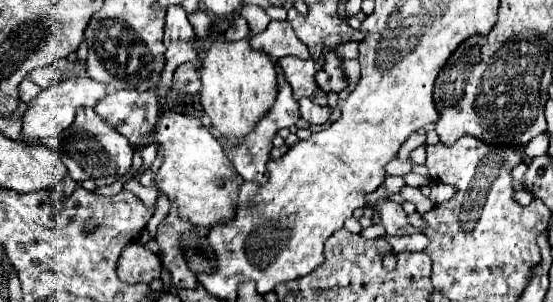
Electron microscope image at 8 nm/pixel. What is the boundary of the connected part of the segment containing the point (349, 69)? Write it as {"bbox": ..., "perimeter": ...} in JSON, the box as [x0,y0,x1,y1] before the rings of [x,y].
{"bbox":[338,59,361,99],"perimeter":[[[345,59],[342,63],[344,73],[348,79],[348,86],[338,95],[346,99],[349,93],[354,89],[355,84],[359,81],[361,67],[356,59]]]}

